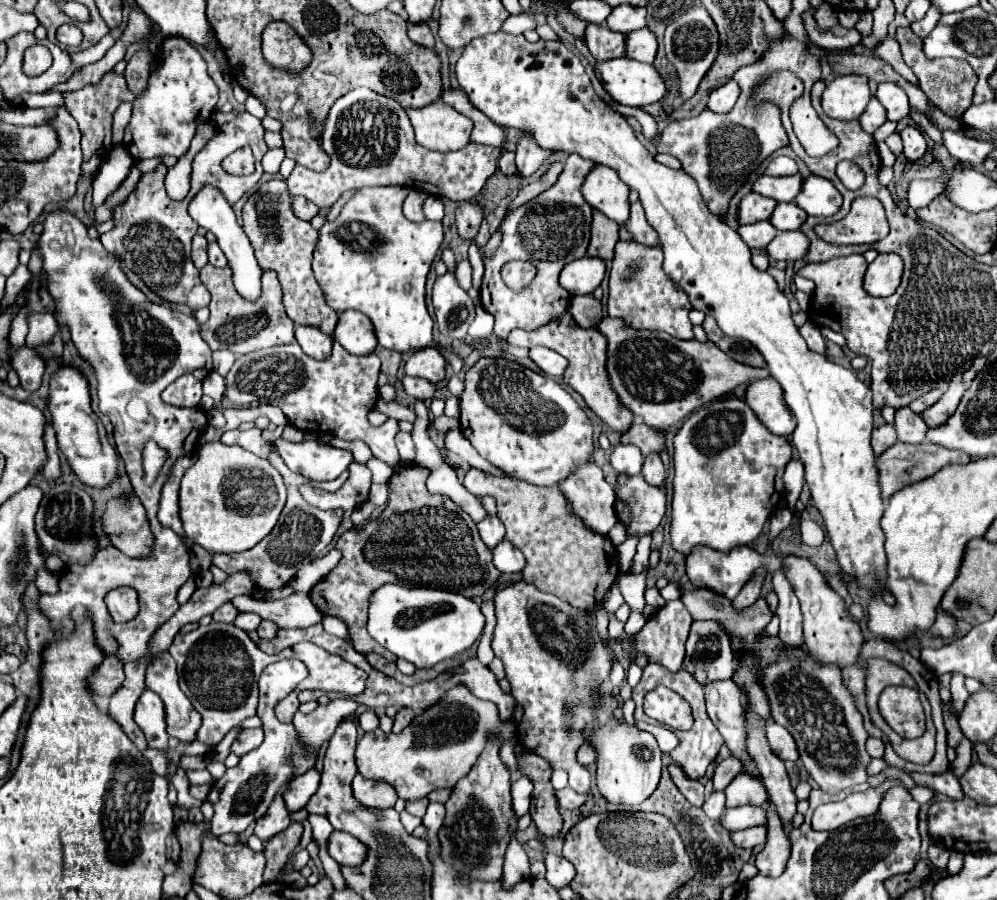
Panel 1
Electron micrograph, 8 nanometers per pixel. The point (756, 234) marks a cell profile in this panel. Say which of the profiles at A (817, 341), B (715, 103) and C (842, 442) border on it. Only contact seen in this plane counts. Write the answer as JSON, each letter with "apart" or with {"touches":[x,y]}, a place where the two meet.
{"A":"apart","B":"apart","C":{"touches":[743,241]}}

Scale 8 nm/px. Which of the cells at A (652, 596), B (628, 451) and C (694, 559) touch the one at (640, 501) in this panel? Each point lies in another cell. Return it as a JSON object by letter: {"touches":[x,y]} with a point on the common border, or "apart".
{"A":"apart","B":{"touches":[628,475]},"C":"apart"}

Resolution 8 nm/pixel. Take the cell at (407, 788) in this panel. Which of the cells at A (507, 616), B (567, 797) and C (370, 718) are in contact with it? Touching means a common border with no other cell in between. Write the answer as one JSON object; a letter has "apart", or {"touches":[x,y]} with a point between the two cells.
{"A":{"touches":[516,734]},"B":"apart","C":{"touches":[370,730]}}

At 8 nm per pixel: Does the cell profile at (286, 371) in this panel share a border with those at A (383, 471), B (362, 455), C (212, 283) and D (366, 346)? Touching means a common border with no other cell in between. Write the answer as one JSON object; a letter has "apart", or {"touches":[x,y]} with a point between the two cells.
{"A":{"touches":[383,461]},"B":{"touches":[355,439]},"C":{"touches":[265,348]},"D":{"touches":[351,352]}}

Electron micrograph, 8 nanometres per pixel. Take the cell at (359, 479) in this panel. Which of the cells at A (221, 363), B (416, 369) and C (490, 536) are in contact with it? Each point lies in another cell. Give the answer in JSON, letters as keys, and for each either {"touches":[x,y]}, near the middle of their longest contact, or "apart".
{"A":"apart","B":"apart","C":"apart"}

